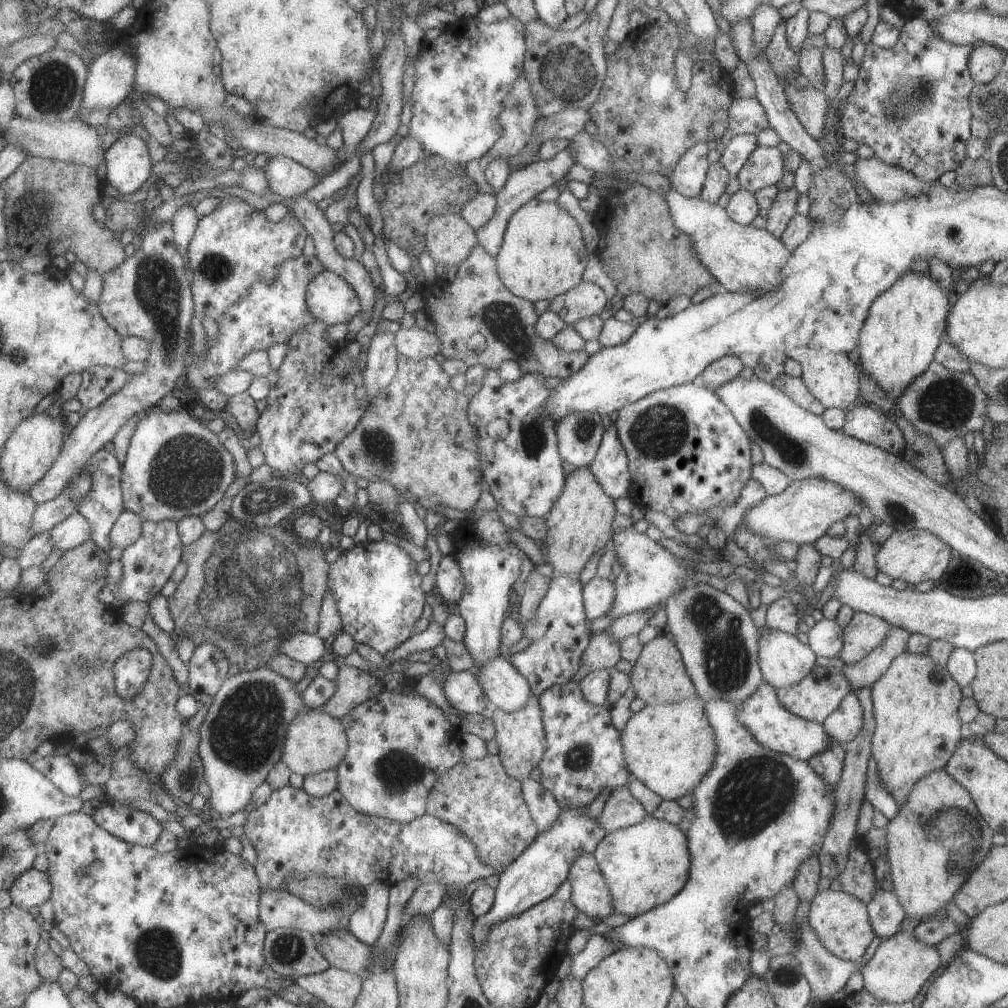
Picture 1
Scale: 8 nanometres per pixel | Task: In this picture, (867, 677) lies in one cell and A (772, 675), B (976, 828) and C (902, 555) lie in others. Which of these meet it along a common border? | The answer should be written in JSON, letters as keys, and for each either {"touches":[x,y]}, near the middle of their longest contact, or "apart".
{"A":"apart","B":"apart","C":"apart"}

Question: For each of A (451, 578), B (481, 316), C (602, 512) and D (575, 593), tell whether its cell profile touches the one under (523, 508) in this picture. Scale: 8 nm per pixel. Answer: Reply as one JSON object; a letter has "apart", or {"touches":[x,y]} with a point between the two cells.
{"A":"apart","B":{"touches":[534,373]},"C":{"touches":[558,496]},"D":"apart"}

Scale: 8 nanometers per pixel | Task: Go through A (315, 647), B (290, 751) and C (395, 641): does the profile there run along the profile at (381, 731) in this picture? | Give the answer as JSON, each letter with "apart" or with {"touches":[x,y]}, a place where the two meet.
{"A":"apart","B":{"touches":[348,741]},"C":"apart"}

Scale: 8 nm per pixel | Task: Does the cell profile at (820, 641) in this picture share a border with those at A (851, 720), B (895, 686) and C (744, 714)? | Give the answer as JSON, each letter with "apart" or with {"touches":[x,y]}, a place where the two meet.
{"A":"apart","B":"apart","C":"apart"}

